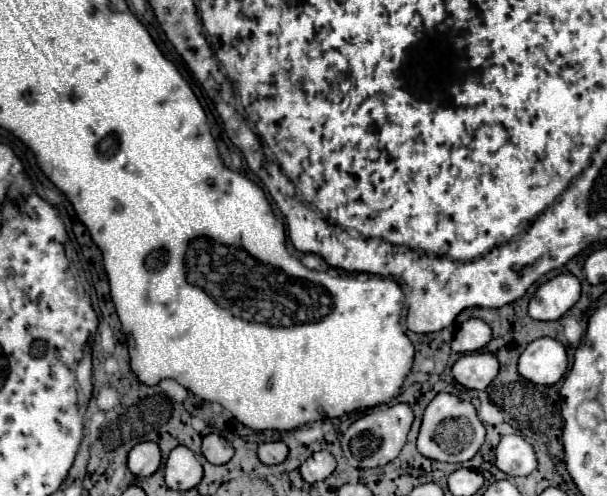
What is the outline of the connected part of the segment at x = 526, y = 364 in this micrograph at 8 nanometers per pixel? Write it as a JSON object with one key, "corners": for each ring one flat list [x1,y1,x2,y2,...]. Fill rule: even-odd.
{"corners":[[551,337,535,339,519,357,519,375,537,385,553,385,567,371,565,347]]}

